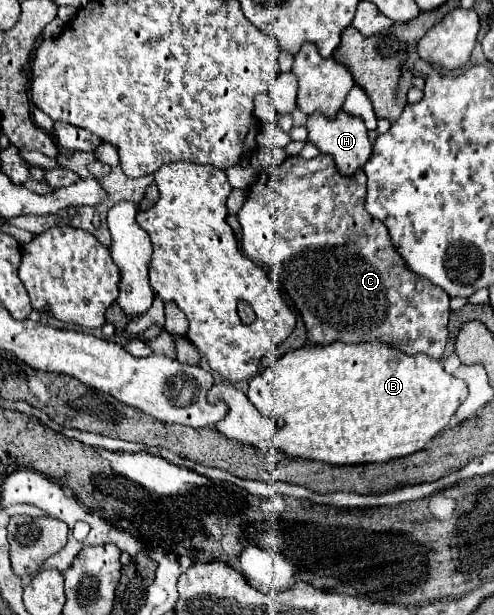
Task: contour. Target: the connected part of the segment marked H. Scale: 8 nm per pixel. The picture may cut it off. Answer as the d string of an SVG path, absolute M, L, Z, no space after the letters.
M345 112L337 114L337 118L333 122L329 122L327 118L321 118L321 114L311 114L307 118L307 132L309 132L309 142L315 144L323 154L329 154L335 160L335 166L343 176L349 176L349 174L355 174L357 170L361 170L373 154L373 146L367 138L367 128L365 128L363 120L349 116Z

